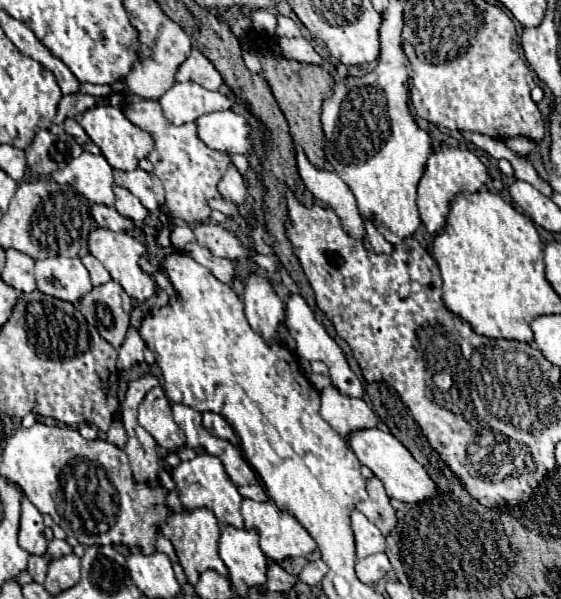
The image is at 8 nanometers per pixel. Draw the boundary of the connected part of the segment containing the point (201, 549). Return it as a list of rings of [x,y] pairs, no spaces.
[[[198,508],[198,510],[184,510],[184,512],[170,512],[168,520],[162,526],[164,536],[174,544],[178,560],[188,576],[188,582],[196,582],[196,576],[200,574],[200,566],[212,568],[212,570],[226,570],[224,562],[218,556],[218,538],[220,538],[220,524],[210,508]]]

